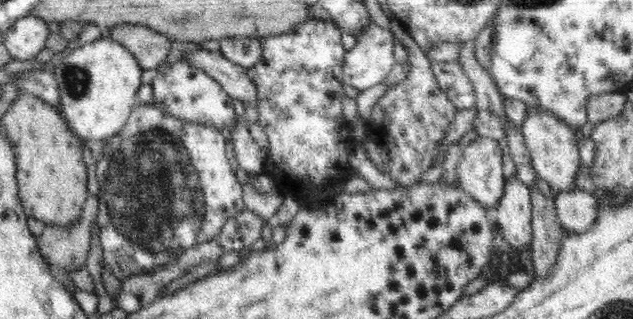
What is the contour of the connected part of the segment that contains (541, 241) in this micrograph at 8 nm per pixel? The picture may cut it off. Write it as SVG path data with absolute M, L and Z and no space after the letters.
M537 187L529 190L529 194L532 206L531 263L533 263L533 272L535 272L534 277L545 278L557 263L561 241L566 237L567 230L559 222L553 200L547 200Z

